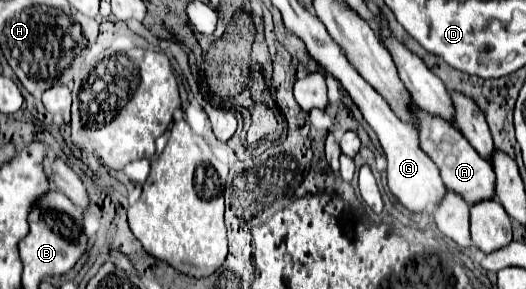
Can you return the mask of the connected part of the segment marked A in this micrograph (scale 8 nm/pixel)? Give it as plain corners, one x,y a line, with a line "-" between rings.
425,115
425,131
419,131
421,149
429,153
429,157
441,169
441,179
449,187
449,191
461,195
469,205
475,205
485,199
493,199
495,195
495,171
491,163
485,163
481,155
471,147
471,143
455,131
443,119
433,119
433,115

